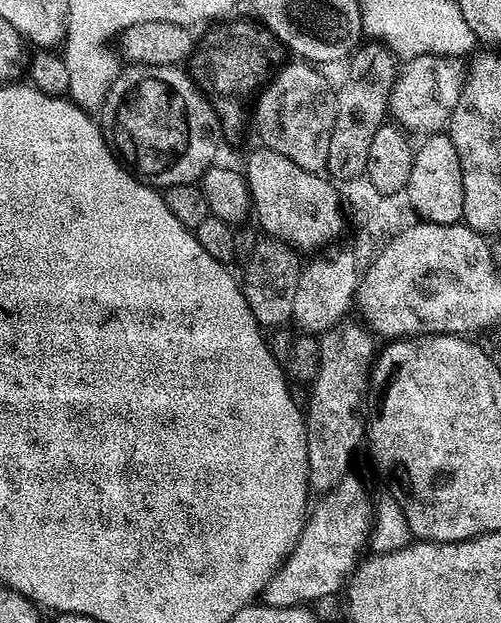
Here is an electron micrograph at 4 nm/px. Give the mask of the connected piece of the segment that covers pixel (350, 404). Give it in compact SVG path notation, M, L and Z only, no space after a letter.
M341 322L323 332L318 340L318 373L312 381L310 405L305 405L308 478L311 489L325 494L347 479L350 459L364 444L362 395L368 392L376 359L375 337L361 323Z

